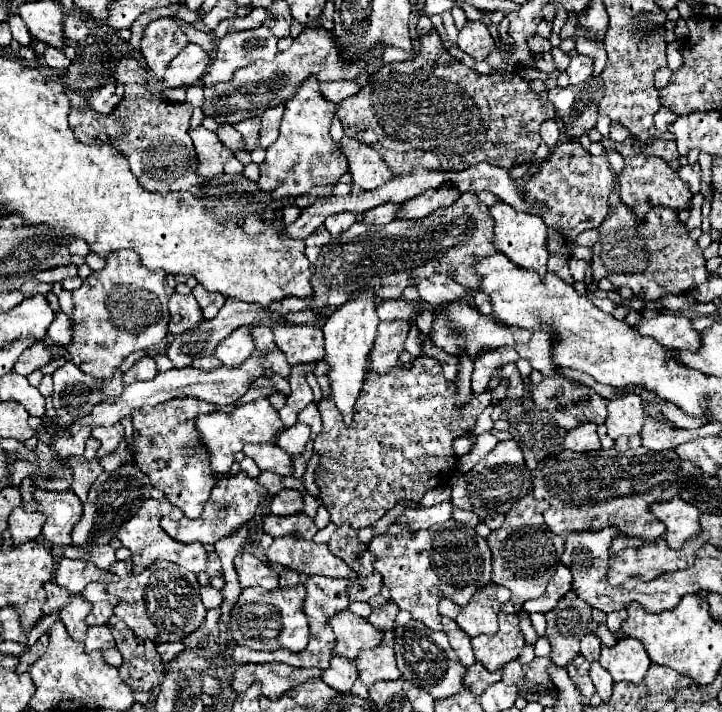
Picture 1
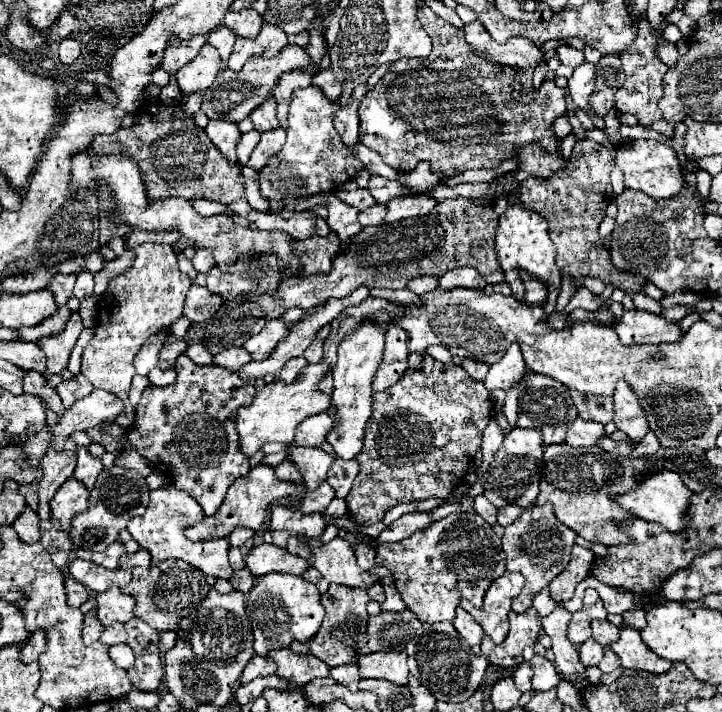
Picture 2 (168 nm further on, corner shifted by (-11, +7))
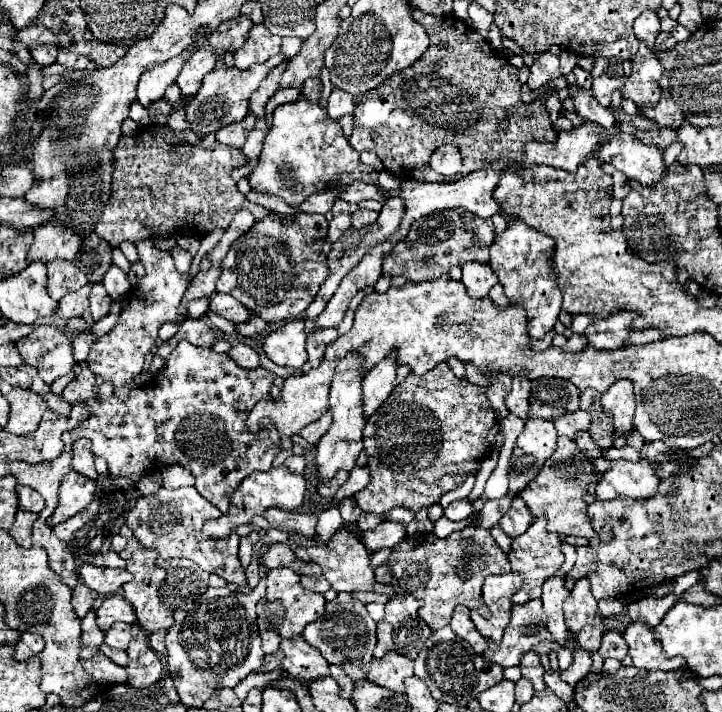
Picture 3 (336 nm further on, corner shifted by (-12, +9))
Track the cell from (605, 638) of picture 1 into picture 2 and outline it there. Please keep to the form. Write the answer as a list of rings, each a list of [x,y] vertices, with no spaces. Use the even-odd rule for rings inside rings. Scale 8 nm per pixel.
[[[593,620],[591,630],[593,630],[593,638],[599,640],[599,644],[603,646],[609,646],[615,640],[619,640],[619,628],[613,626],[609,620]]]

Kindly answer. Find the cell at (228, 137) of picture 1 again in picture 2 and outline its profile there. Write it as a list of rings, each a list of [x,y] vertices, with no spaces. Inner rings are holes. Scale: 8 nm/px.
[[[251,130],[251,132],[247,132],[247,134],[241,136],[241,140],[239,140],[239,144],[237,144],[237,156],[239,156],[239,164],[241,164],[241,166],[247,164],[253,148],[255,148],[257,142],[259,142],[259,138],[261,138],[261,134],[255,132],[255,130]]]

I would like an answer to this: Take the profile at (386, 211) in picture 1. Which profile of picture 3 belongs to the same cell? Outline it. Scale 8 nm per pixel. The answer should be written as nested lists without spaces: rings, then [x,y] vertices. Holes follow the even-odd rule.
[[[356,210],[352,214],[352,228],[362,228],[368,224],[374,224],[376,218],[378,218],[378,214],[372,210]]]

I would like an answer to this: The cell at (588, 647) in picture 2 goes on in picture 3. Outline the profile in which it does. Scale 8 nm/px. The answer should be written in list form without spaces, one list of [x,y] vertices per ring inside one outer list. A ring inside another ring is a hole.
[[[576,648],[572,656],[574,656],[574,660],[572,660],[570,668],[564,670],[564,672],[560,672],[560,678],[562,678],[564,682],[568,682],[570,686],[576,686],[576,684],[590,672],[592,656],[590,656],[586,650],[580,650],[580,648]]]

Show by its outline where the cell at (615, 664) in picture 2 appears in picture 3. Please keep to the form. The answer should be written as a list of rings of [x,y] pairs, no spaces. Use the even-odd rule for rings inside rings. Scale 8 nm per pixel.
[[[608,630],[602,636],[602,646],[598,650],[598,654],[602,658],[616,658],[622,660],[628,654],[628,644],[622,638],[622,632],[618,630]]]

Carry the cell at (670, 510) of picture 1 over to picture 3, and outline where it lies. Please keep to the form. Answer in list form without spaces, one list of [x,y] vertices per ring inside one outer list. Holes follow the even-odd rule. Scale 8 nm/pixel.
[[[614,460],[610,468],[602,474],[598,484],[594,486],[596,500],[612,500],[616,496],[628,498],[652,498],[660,478],[656,476],[656,468],[648,460],[628,462],[628,460]]]

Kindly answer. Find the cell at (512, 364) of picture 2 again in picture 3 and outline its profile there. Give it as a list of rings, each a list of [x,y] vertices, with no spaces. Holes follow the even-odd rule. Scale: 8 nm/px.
[[[514,378],[512,392],[506,398],[508,410],[512,414],[516,414],[518,418],[526,420],[528,418],[528,412],[530,412],[528,398],[530,398],[530,382],[528,382],[528,378]]]

